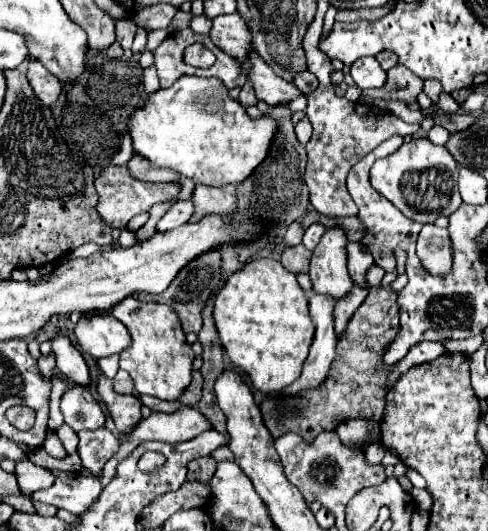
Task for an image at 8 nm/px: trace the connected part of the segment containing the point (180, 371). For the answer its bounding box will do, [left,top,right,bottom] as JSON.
[111,296,193,400]

